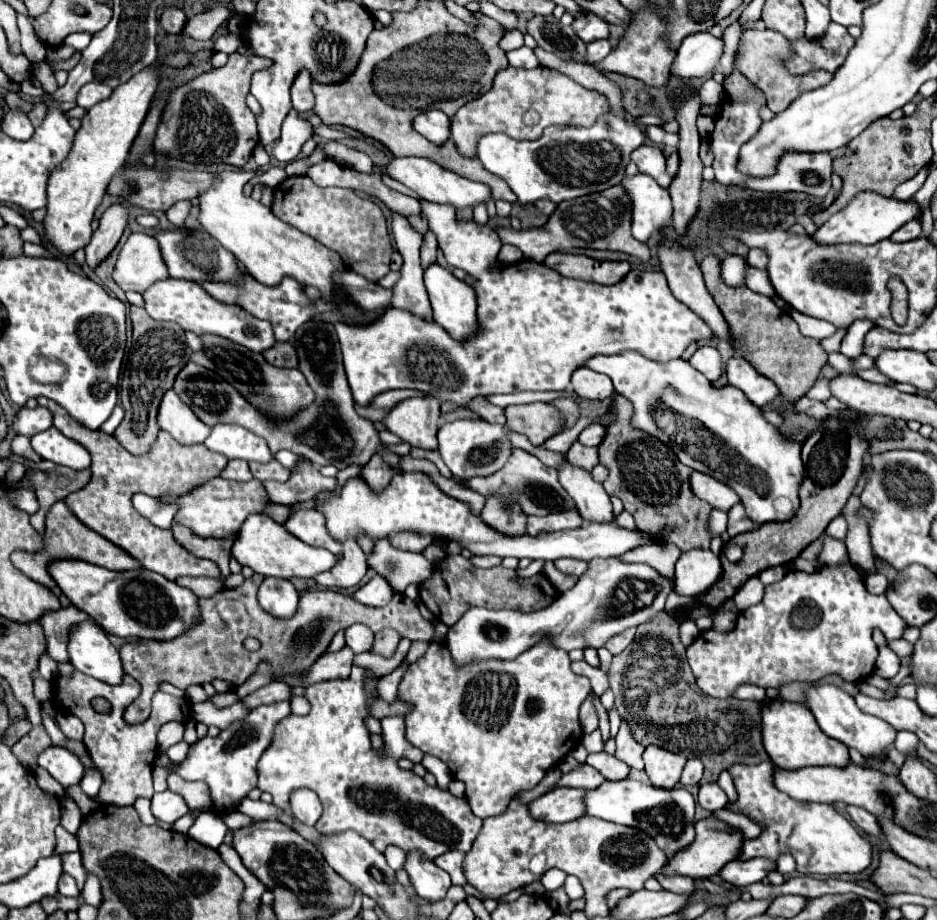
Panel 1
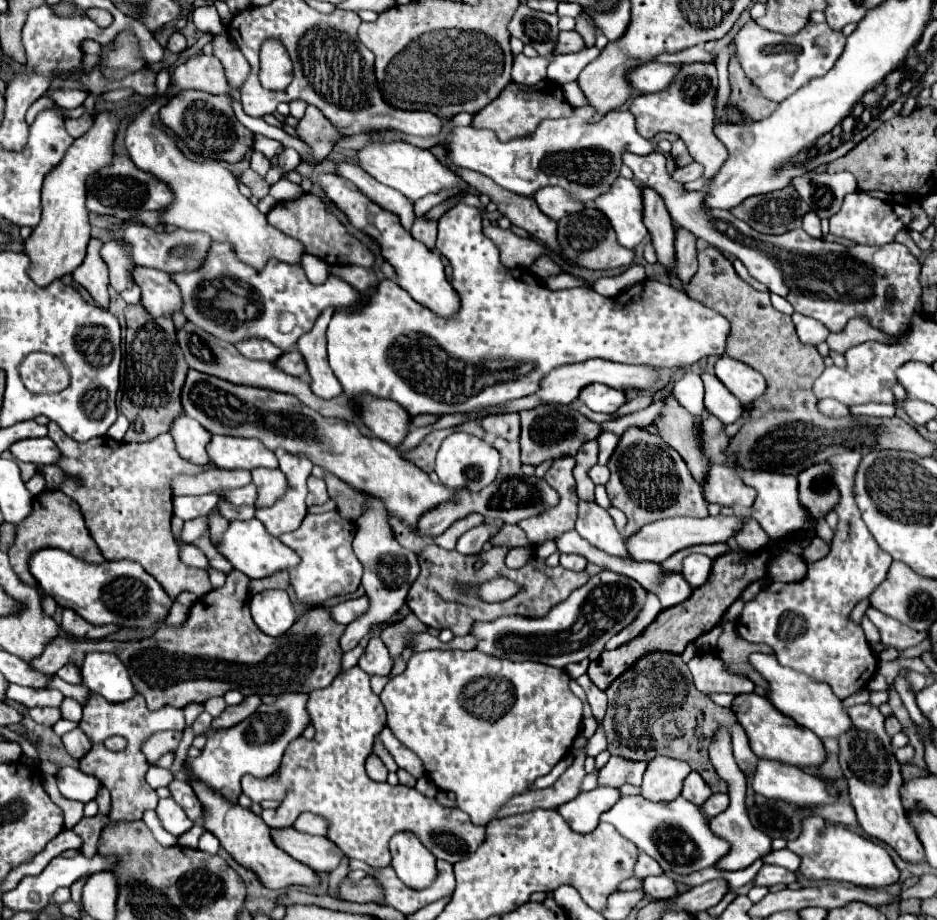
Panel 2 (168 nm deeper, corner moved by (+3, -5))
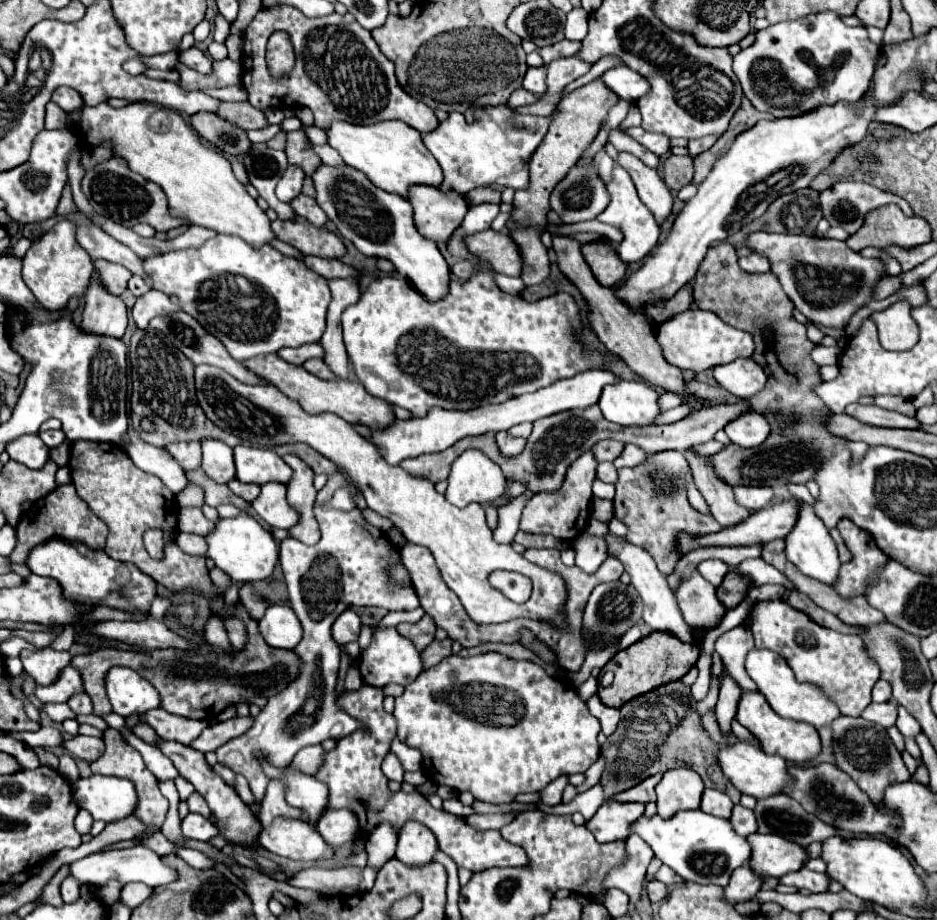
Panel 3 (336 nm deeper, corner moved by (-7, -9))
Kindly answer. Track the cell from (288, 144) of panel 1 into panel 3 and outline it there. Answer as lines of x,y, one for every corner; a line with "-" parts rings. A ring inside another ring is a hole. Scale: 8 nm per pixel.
289,166
289,168
285,170
285,174
283,174
283,178
281,178
279,184
277,184
277,192
275,192
277,198
279,198
281,202
289,202
291,198
295,198
295,196
301,192
303,178
305,178
303,170
299,170
297,166

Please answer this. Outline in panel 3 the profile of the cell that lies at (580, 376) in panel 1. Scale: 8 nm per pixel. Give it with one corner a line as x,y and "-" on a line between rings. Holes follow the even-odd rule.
625,382
605,386
599,408
609,422
621,426
647,426
659,414
657,390
645,382

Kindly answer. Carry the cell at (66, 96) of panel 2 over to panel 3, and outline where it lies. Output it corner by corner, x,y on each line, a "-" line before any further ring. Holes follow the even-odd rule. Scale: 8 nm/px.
61,86
59,90
53,92
53,102
57,102
65,112
75,112
83,106
83,98
73,88
67,86

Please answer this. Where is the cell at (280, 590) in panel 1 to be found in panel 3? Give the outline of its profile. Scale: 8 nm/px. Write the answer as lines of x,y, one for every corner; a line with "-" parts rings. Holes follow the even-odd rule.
273,604
259,620
259,630
269,646
293,650
301,640
301,622
289,604

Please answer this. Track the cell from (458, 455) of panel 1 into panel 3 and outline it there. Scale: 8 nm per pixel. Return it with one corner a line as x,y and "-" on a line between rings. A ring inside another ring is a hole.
465,450
455,458
447,476
445,498
453,506
467,506
471,502
487,504
505,492
505,474
481,450

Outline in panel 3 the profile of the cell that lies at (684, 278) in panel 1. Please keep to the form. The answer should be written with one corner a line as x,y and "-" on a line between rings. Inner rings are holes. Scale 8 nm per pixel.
621,152
617,162
631,174
641,202
655,214
655,220
661,226
669,218
671,208
673,208
673,196
667,184
661,180
657,170
647,168
641,160
637,160
635,156
627,152

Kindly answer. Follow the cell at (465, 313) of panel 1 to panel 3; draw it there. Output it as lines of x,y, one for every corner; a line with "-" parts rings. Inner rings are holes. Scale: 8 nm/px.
319,166
313,174
317,202
325,210
325,214
335,222
339,234
351,240
359,252
365,256
387,258
393,262
399,276
407,278
419,294
423,294
429,302
437,302
439,298
447,296
451,272
441,256
435,242
423,238
413,224
411,218
411,202
403,200
397,194
383,192
371,184
371,180
351,166
333,168
333,166

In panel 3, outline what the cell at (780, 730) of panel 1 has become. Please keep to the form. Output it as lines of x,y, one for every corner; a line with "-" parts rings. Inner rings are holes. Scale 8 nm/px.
745,692
739,700
739,708
737,708
737,722
743,724
747,730
751,730
755,734
755,738
759,738
761,742
761,750
765,754
775,754
785,758
787,762
795,762
795,764
805,764
811,762
819,756
821,752
821,738
819,732
805,722
795,722
795,720
787,720
781,718
779,714
775,714
775,710
771,710
769,702
763,698
763,694
759,692

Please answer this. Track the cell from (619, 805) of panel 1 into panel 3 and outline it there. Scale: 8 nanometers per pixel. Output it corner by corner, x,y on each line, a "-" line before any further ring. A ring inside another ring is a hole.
681,810
667,820
657,814
651,818
643,814
643,818
637,818
631,824
631,832
639,834
663,864
673,868
681,878
697,884
727,886
731,872
743,866
751,856
747,840
731,830
729,820
705,814
701,810

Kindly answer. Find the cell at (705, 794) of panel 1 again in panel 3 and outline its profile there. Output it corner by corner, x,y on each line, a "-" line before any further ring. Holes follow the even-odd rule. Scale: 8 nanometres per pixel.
741,804
733,806
733,812
731,812
729,822
731,822
733,830
735,830
739,836
749,836
749,834
757,832
757,822
755,822
753,810
743,808

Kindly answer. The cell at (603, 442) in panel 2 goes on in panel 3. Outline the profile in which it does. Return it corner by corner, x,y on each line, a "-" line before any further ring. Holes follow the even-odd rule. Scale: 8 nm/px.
625,444
623,454
619,454
619,458
617,458
613,464
615,464
615,468
637,466
637,464
641,464
645,458
647,458
647,454
645,454
639,446
635,446
635,444

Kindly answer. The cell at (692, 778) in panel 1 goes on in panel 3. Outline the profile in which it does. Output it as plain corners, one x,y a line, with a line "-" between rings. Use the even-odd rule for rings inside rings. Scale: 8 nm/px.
707,788
703,792
703,798
701,798
701,806
699,806
703,812
707,814
713,814
713,816
719,816
719,818
729,818
731,816
731,808
733,808
733,802
727,794
719,792
719,790
711,790

